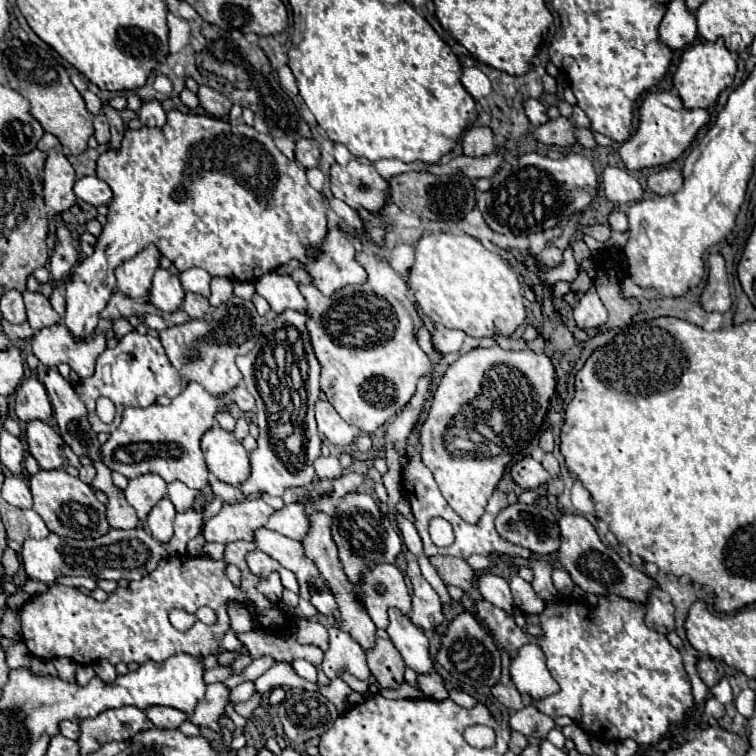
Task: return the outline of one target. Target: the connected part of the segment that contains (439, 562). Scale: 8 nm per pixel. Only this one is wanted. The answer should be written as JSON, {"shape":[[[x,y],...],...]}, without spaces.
{"shape":[[[433,556],[431,564],[445,584],[459,586],[461,590],[471,590],[475,586],[475,570],[465,560],[455,556]]]}

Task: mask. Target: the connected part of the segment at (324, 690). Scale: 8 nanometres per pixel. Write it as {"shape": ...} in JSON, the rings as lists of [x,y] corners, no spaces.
{"shape":[[[339,678],[333,680],[329,686],[321,686],[321,694],[323,694],[329,702],[335,704],[339,716],[343,716],[343,712],[347,710],[345,698],[347,698],[351,692],[353,692],[353,690],[347,686],[347,682],[343,682],[343,680],[339,680]]]}

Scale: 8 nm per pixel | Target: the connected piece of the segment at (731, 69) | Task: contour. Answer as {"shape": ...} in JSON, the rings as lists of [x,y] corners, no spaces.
{"shape":[[[723,40],[701,42],[683,52],[677,72],[673,76],[673,86],[687,108],[709,108],[719,98],[719,94],[733,84],[735,72],[737,72],[737,62],[731,56],[731,52],[725,48]]]}

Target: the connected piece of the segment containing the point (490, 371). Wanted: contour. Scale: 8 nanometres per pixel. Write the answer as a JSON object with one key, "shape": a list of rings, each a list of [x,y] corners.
{"shape":[[[499,346],[491,348],[473,348],[463,352],[445,372],[433,402],[427,420],[421,424],[421,458],[429,464],[435,480],[441,488],[443,498],[451,508],[469,524],[477,524],[485,512],[487,500],[499,484],[505,466],[513,460],[515,448],[527,446],[537,432],[543,428],[543,420],[549,410],[549,400],[555,394],[555,368],[547,354],[531,350],[503,350]]]}

